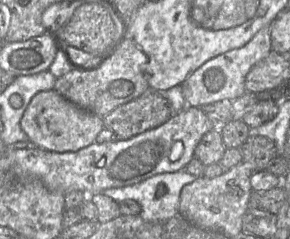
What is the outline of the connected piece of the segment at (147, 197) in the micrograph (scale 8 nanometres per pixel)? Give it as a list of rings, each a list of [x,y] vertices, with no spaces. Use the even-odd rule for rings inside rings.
[[[180,170],[157,174],[134,185],[109,188],[102,194],[116,202],[132,199],[140,204],[139,215],[143,220],[162,221],[178,214],[182,188],[196,179],[185,170]]]

